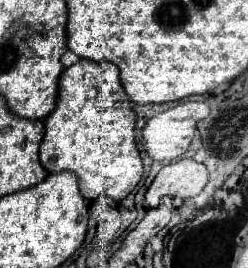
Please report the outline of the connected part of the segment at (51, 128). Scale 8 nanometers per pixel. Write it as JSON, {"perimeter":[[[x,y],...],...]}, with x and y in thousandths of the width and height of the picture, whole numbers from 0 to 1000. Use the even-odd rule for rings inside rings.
{"perimeter":[[[323,220],[290,250],[274,250],[242,287],[242,354],[226,407],[185,437],[185,496],[177,526],[161,541],[161,608],[194,646],[234,638],[298,638],[323,668],[323,713],[331,735],[347,735],[355,705],[371,705],[371,653],[403,646],[427,668],[427,690],[444,653],[468,653],[468,750],[500,743],[573,668],[573,593],[548,541],[548,422],[532,407],[532,377],[508,362],[500,317],[484,302],[484,257],[452,235],[395,235],[363,220]]]}

